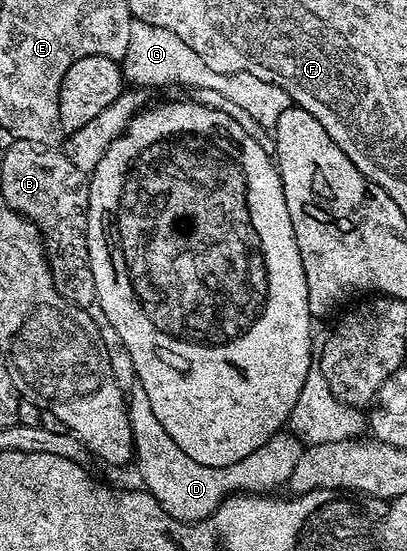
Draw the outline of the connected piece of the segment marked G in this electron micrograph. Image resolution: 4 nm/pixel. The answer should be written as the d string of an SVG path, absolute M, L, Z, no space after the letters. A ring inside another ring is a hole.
M135 20L132 26L132 35L128 38L128 54L120 61L120 67L125 83L142 90L162 88L165 84L183 84L186 88L203 88L206 92L215 92L228 103L235 104L243 112L243 117L251 116L266 130L273 130L276 122L280 122L280 114L284 114L284 110L292 106L290 95L280 86L264 82L264 78L220 74L210 69L204 58L200 58L200 54L196 54L196 50L192 50L192 46L184 42L184 38L176 38L172 30L164 30L143 20Z

